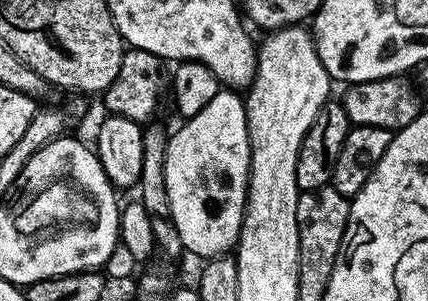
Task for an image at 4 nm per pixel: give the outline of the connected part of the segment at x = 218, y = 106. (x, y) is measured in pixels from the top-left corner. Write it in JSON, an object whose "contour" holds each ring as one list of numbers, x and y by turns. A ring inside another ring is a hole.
{"contour":[[216,91,213,99,197,111,197,115,186,118,176,133,172,132,167,139,167,154,165,155,165,191,169,191,169,207,173,211,173,223,177,227,177,235,181,235,181,243,188,254,196,253,202,259,210,259,227,255,236,248,239,232,243,226,243,211,247,208,247,179,251,176,251,144,247,134,247,106,244,98,235,91]]}

